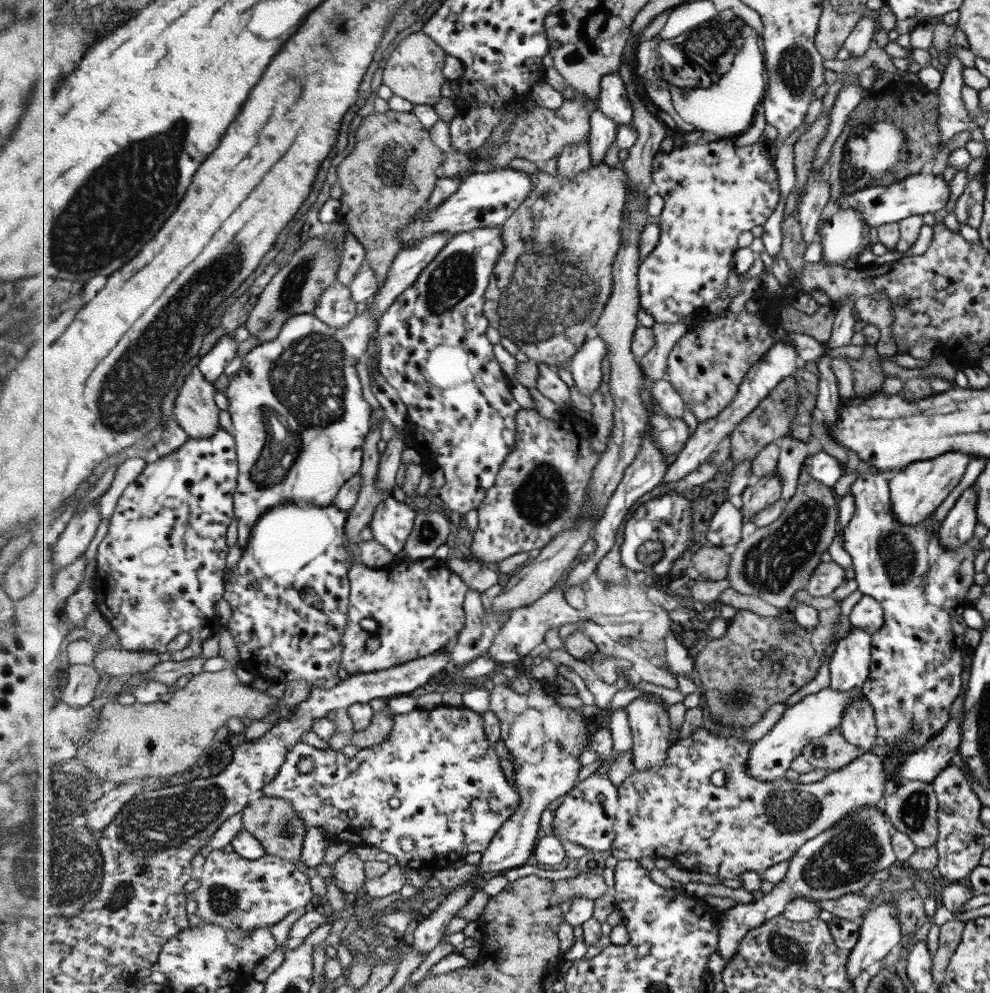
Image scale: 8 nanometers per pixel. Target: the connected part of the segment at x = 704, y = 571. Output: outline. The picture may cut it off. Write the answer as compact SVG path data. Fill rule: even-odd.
M708 544L698 550L692 565L702 574L702 578L721 581L730 576L732 554L728 554L724 547Z

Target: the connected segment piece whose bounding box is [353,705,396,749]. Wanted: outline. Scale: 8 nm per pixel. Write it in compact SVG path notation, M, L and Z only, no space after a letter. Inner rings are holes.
M388 705L386 709L376 713L372 725L356 732L353 745L359 749L366 749L383 744L391 737L395 726L396 719L392 714L392 708Z

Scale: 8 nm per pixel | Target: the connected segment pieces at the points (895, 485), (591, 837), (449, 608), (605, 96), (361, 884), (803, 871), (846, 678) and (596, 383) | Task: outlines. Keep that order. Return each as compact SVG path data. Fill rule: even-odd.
M946 452L932 460L918 460L889 475L889 490L894 518L902 524L916 526L935 512L936 508L962 480L968 463L974 456L962 452Z
M592 774L578 785L556 812L553 822L554 834L562 840L570 840L588 849L611 851L616 840L617 813L621 808L621 791L619 786L604 775Z
M436 557L426 558L422 562L394 561L384 569L374 569L360 563L351 569L349 577L353 590L344 658L344 667L349 675L388 670L434 654L444 648L450 640L458 638L468 627L465 602L471 588L462 575L452 570L448 561ZM372 636L380 638L380 648L369 652L366 646Z
M610 74L602 80L601 98L595 104L621 126L635 124L635 108L622 74Z
M347 852L337 862L335 878L337 887L346 895L358 894L367 886L367 862L355 852Z
M881 805L865 807L852 812L826 832L802 844L798 854L790 861L791 866L786 878L776 884L772 892L755 903L739 903L725 913L720 925L721 956L726 961L732 960L737 956L738 948L742 946L742 940L750 930L760 928L766 921L784 914L788 904L796 898L821 901L832 900L845 894L860 894L872 881L873 875L891 865L899 864L891 845L893 831L894 826L884 814Z
M852 625L847 636L839 639L829 663L830 684L834 690L848 691L866 682L870 668L872 635Z
M595 332L573 359L570 370L573 373L576 387L583 395L596 394L604 378L603 362L610 356L610 346Z

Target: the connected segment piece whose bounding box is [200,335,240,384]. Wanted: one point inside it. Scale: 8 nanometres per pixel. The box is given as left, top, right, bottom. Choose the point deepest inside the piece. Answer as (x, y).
(214, 364)

